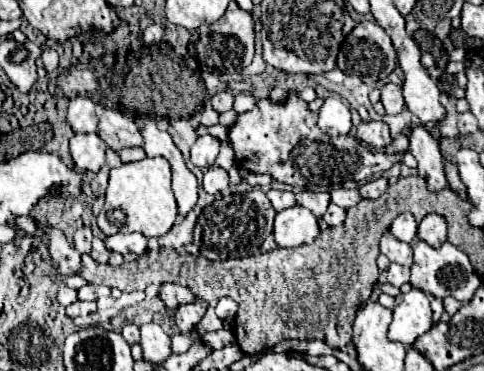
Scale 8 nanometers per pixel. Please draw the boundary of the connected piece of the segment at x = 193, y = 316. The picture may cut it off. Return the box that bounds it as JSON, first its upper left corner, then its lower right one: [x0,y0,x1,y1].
[175,300,205,334]

